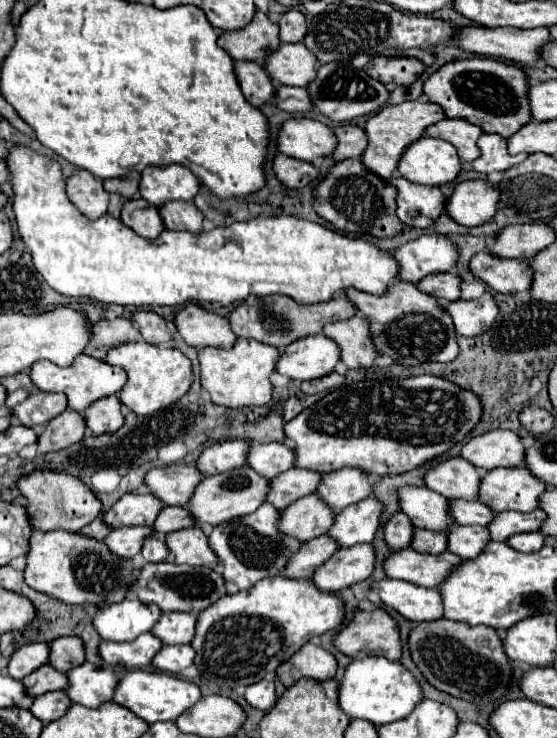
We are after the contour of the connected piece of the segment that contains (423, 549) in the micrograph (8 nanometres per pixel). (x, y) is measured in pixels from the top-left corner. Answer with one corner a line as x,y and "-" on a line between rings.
414,527
410,547
414,551
420,551
420,553
438,555
438,553
446,551
446,533
444,531
430,531
430,529

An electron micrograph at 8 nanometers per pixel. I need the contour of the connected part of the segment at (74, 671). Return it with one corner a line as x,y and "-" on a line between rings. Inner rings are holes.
82,663
66,671
68,687
64,689
72,703
80,703
84,707
98,707
110,701
110,695
118,683
118,677
108,667
90,667
90,663

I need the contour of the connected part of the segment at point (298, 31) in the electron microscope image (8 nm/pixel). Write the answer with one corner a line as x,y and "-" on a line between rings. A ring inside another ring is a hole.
298,9
286,11
280,17
278,27
280,27
280,41
284,43
298,43
306,35
306,19

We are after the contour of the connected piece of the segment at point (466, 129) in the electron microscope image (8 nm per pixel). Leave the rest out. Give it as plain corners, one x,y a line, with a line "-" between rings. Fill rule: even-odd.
442,119
426,127
426,135
452,143
464,163
472,163
480,155
476,139
482,135
482,129
474,123
468,123
466,119

